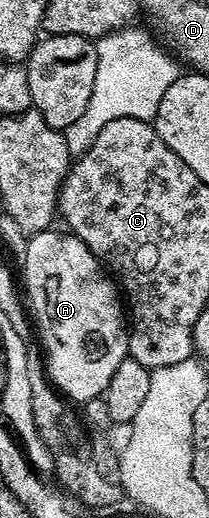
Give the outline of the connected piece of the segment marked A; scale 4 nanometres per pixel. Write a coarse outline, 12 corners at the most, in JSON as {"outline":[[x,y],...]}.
{"outline":[[37,232],[22,288],[51,383],[103,397],[128,356],[113,277],[77,236]]}

